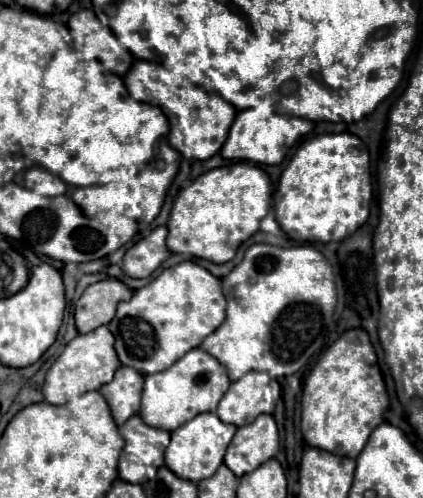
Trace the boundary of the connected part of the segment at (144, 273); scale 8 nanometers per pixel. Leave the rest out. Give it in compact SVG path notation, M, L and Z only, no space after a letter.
M157 226L147 238L141 238L123 256L123 272L131 278L147 278L169 256L165 246L167 226Z

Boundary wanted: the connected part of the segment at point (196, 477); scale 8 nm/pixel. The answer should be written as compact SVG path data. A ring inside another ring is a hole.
M203 412L195 416L191 422L183 424L181 428L171 432L171 444L165 450L165 464L171 472L175 472L183 480L199 482L205 478L211 478L215 470L223 464L223 454L235 434L235 426L221 422L215 414Z

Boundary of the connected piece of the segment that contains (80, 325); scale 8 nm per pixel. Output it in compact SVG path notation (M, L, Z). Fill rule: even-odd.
M107 278L91 284L75 304L75 324L81 334L87 334L103 324L109 324L115 316L117 304L125 302L133 292L117 278Z

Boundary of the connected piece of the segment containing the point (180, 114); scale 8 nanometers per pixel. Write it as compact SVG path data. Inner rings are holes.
M133 70L125 78L125 82L137 100L151 102L163 110L163 114L169 118L169 126L171 126L169 142L187 160L207 160L221 150L223 142L227 140L229 128L231 128L231 122L235 120L237 110L229 102L225 102L219 94L207 92L193 84L171 86L157 78L145 76L145 74L133 74Z

